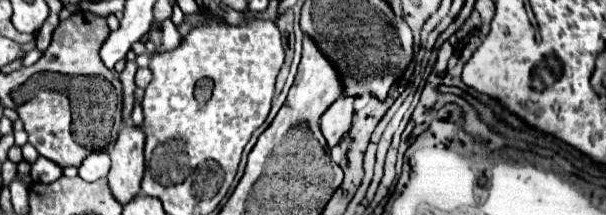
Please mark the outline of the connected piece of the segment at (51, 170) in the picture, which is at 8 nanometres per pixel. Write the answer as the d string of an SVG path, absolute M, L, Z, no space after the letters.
M39 156L37 162L31 166L31 178L33 178L33 182L49 184L49 182L57 180L59 176L63 176L63 170L55 162L51 162L51 160L43 158L43 156Z

